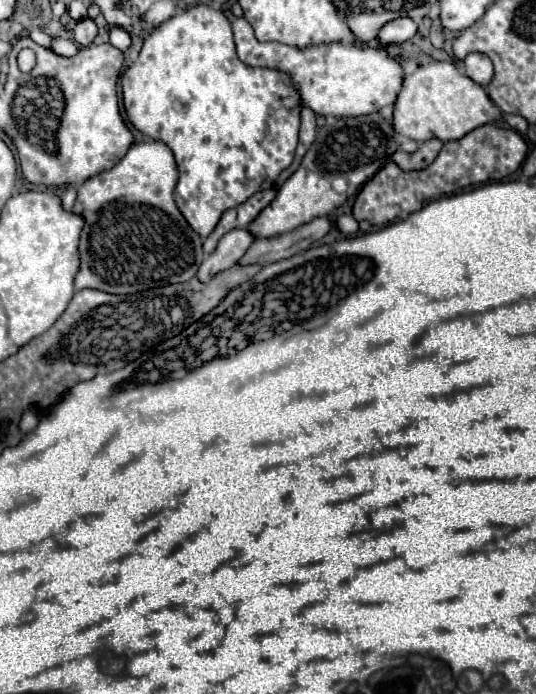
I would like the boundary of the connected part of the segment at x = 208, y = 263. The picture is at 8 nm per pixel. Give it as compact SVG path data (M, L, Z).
M232 229L232 231L228 231L220 239L216 251L204 259L204 263L200 265L196 277L202 283L206 283L208 279L212 279L212 275L218 275L220 271L230 269L246 253L246 249L250 247L252 241L254 241L254 237L246 229Z

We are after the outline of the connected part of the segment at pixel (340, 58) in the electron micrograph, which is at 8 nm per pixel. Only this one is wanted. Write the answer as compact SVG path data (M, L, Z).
M224 9L224 15L234 31L238 59L248 67L272 67L286 73L298 89L302 105L310 107L316 115L332 115L338 119L370 115L396 101L402 85L402 67L396 59L388 57L386 49L344 43L324 43L308 49L296 49L284 43L260 43L246 17L236 17L228 9Z

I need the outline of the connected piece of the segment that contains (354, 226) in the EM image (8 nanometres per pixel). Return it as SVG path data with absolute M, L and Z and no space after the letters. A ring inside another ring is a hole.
M340 215L336 219L336 227L340 233L344 235L354 235L358 231L358 221L352 217L352 215Z

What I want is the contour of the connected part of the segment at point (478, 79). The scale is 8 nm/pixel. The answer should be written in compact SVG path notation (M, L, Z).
M470 53L470 55L464 59L464 65L466 65L466 75L468 75L474 83L486 87L486 85L492 81L494 69L492 69L492 61L490 61L486 55L482 55L482 53Z

